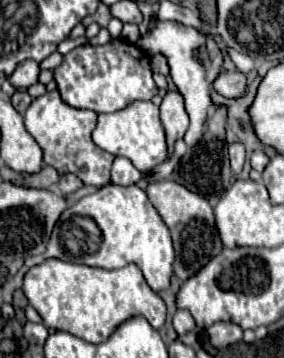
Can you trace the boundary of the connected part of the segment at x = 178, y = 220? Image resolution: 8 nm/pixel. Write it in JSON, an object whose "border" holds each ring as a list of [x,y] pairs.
{"border":[[[175,181],[149,183],[147,197],[151,199],[157,213],[161,215],[161,219],[165,221],[165,225],[171,231],[173,249],[175,249],[173,273],[183,283],[185,279],[189,279],[189,275],[195,275],[205,263],[209,263],[209,259],[219,255],[223,249],[217,227],[215,227],[213,209],[207,199],[199,197],[197,193],[191,193],[189,189],[185,189],[183,185],[179,185]]]}

